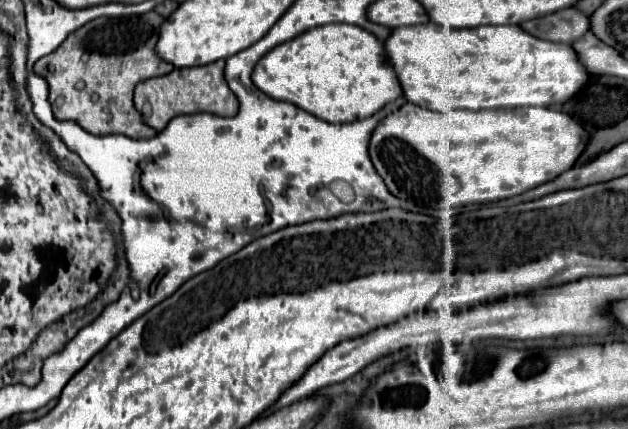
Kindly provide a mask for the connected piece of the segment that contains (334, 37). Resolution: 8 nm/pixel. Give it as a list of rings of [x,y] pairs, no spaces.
[[[325,24],[275,46],[253,70],[253,82],[267,96],[293,102],[325,122],[369,118],[401,96],[397,76],[385,60],[383,42],[353,24]]]

